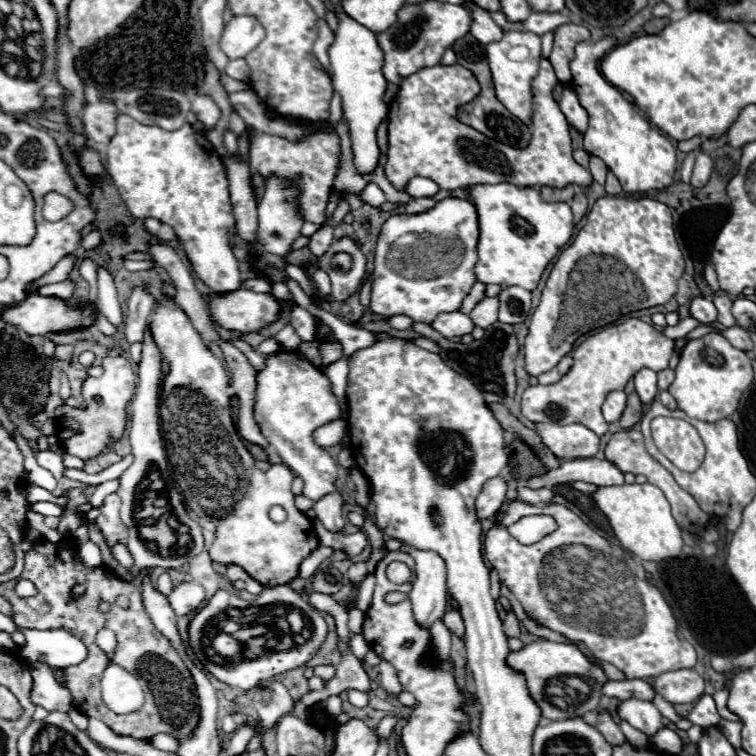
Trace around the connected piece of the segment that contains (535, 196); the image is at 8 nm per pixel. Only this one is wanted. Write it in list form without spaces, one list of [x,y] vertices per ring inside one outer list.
[[[507,182],[467,186],[467,196],[477,210],[479,222],[477,280],[483,284],[535,290],[547,264],[573,236],[571,208],[565,202],[551,204],[541,200],[537,188],[519,188]]]

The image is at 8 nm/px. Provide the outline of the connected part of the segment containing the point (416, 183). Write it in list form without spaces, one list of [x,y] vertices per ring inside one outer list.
[[[415,176],[407,182],[405,194],[409,194],[411,198],[423,198],[423,196],[433,196],[439,192],[439,186],[433,182],[433,180],[427,180],[427,178],[421,178],[421,176]]]

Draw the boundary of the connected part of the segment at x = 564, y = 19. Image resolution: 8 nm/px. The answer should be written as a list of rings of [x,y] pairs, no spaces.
[[[493,12],[491,16],[501,28],[519,28],[519,30],[533,32],[537,36],[543,36],[545,32],[551,32],[557,26],[569,22],[569,16],[565,16],[561,12],[533,12],[525,22],[507,22],[507,20],[503,20],[501,12]]]

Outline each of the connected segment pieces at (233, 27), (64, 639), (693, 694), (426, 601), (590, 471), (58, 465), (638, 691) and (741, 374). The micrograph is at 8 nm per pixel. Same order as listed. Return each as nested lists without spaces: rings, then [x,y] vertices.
[[[233,16],[221,36],[221,50],[229,60],[245,58],[263,40],[263,26],[251,16]]]
[[[21,630],[25,644],[17,654],[31,664],[67,668],[87,658],[87,646],[67,630]]]
[[[675,670],[665,672],[653,680],[653,688],[671,704],[695,702],[703,696],[705,682],[695,670]]]
[[[407,552],[415,560],[417,578],[409,594],[413,604],[413,620],[419,628],[429,630],[447,608],[445,564],[435,552]]]
[[[579,458],[579,460],[563,460],[559,468],[547,470],[541,476],[533,476],[525,480],[527,488],[543,488],[557,484],[571,484],[575,480],[607,486],[607,484],[623,484],[623,472],[611,468],[607,460],[601,458]]]
[[[39,450],[39,452],[37,452],[37,462],[39,462],[39,466],[47,468],[49,472],[53,472],[55,478],[61,478],[61,476],[63,476],[65,466],[63,466],[63,460],[61,460],[59,454],[49,452],[49,450]]]
[[[609,680],[603,684],[603,694],[613,696],[619,700],[627,698],[639,698],[639,700],[651,700],[653,698],[653,688],[645,680]]]
[[[707,334],[697,340],[689,340],[681,350],[679,364],[675,368],[675,380],[669,386],[669,394],[675,398],[679,410],[689,418],[703,422],[717,422],[729,418],[739,402],[739,396],[753,380],[751,358],[733,348],[721,334]]]

